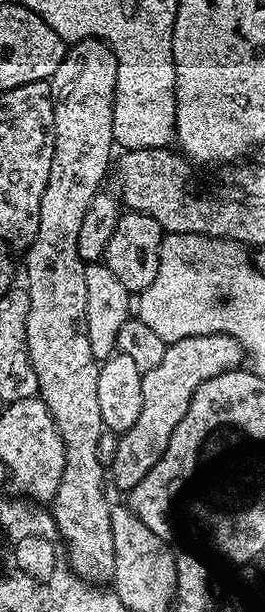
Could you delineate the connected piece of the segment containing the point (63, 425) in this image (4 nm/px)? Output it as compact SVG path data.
M87 38L81 42L73 42L64 51L62 64L52 73L50 85L52 87L52 107L54 108L54 128L56 129L56 143L54 144L54 156L50 164L50 176L46 184L46 192L42 192L42 208L38 216L38 236L34 236L31 246L26 251L28 257L28 283L26 289L30 296L30 312L26 320L26 340L28 341L28 351L34 372L38 376L39 397L46 404L54 424L58 428L58 436L62 436L64 445L64 467L62 468L62 480L58 484L56 497L50 503L52 519L56 522L56 527L60 537L66 547L68 564L72 570L85 582L93 584L108 584L112 582L114 576L114 540L110 532L110 516L112 515L112 506L108 498L104 495L104 482L106 486L106 466L100 463L100 434L105 433L102 412L98 412L98 372L100 371L100 362L90 352L90 336L88 335L88 321L86 320L86 280L84 279L85 263L80 261L78 252L78 231L82 228L82 219L86 216L86 208L90 208L90 200L94 200L96 194L101 193L104 177L109 177L110 163L113 161L112 150L114 151L114 139L112 129L114 128L114 96L116 95L116 81L118 80L118 64L114 52L101 38Z

